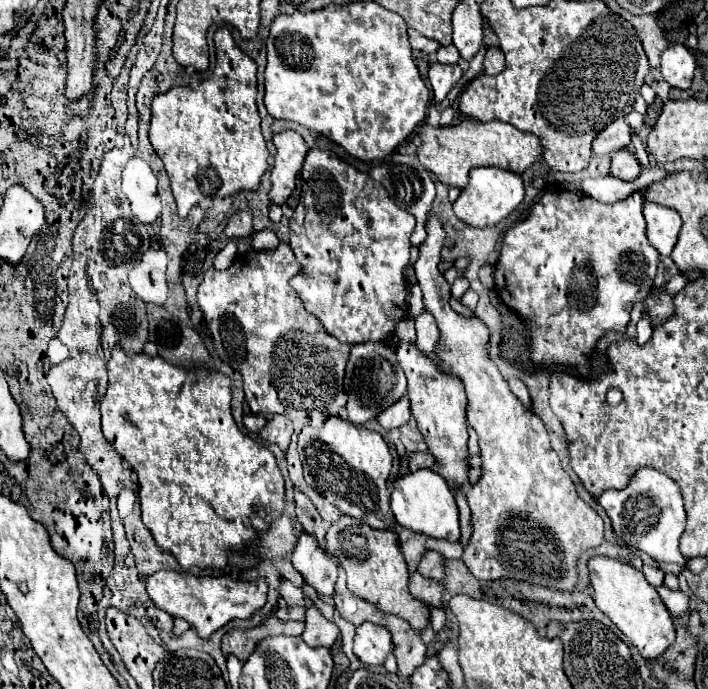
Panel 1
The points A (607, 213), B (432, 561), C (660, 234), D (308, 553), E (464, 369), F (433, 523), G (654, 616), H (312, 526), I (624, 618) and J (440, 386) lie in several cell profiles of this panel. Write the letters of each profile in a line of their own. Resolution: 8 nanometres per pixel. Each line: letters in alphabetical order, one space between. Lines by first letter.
A
B
C
D
E
F
G I
H
J

